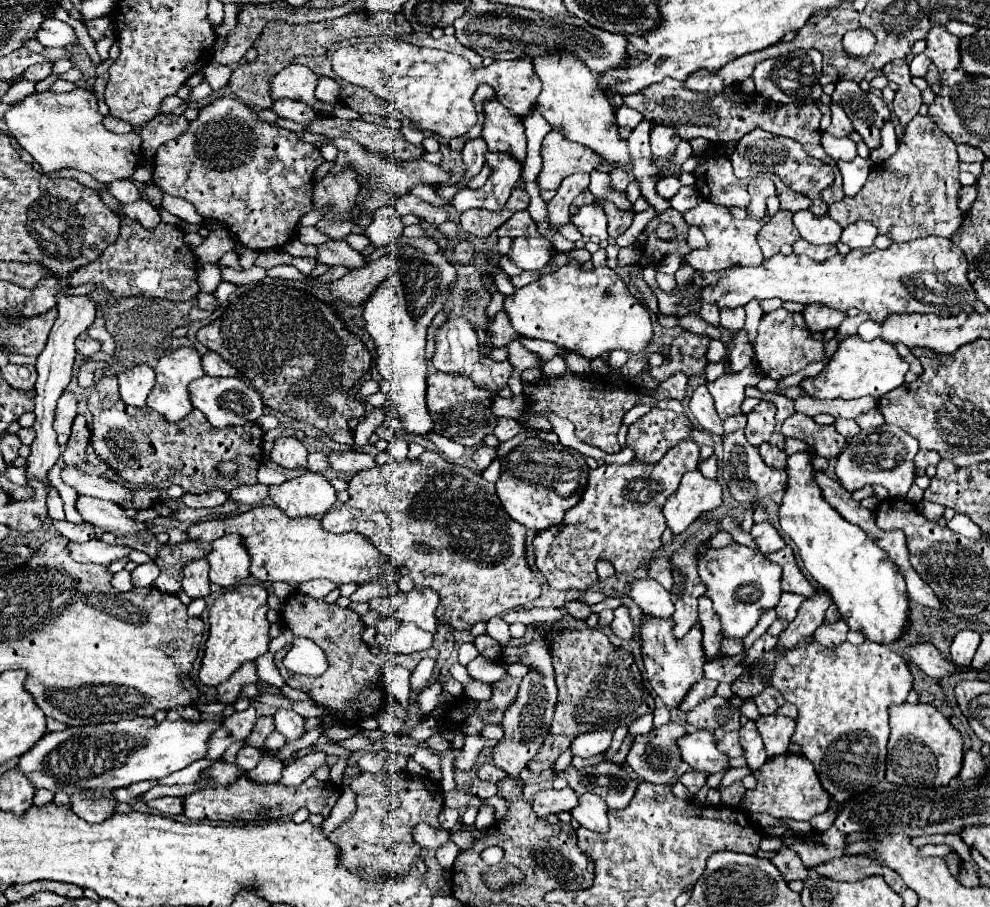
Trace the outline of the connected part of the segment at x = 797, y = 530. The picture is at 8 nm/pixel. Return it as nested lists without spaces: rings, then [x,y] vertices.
[[[809,453],[789,455],[785,471],[789,479],[779,507],[779,521],[781,529],[799,547],[805,569],[833,597],[841,617],[851,629],[861,629],[865,637],[875,643],[897,639],[907,625],[909,595],[905,593],[905,581],[895,563],[859,525],[845,521],[841,513],[825,501],[815,481]]]

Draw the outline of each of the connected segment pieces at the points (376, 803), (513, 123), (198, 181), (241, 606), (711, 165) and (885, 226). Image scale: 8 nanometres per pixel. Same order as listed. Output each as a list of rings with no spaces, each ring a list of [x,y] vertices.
[[[359,773],[349,781],[357,795],[357,809],[329,839],[339,847],[339,865],[367,881],[383,881],[389,875],[407,875],[411,865],[419,859],[421,849],[411,837],[411,829],[419,823],[441,825],[439,813],[443,809],[443,793],[439,783],[429,777],[399,773]]]
[[[499,101],[485,105],[487,121],[483,125],[483,139],[493,153],[507,153],[517,161],[527,157],[527,135],[519,117],[507,111]]]
[[[221,97],[217,101],[213,101],[211,105],[199,109],[199,117],[195,121],[189,123],[189,129],[185,133],[181,133],[177,139],[171,139],[167,143],[163,143],[159,149],[157,149],[157,155],[155,155],[155,171],[153,171],[153,181],[167,193],[167,195],[173,195],[173,197],[181,197],[189,203],[195,205],[197,213],[205,219],[215,219],[219,221],[221,225],[225,225],[245,247],[253,249],[253,251],[269,251],[269,249],[277,249],[277,247],[283,247],[289,239],[293,239],[295,235],[295,229],[297,229],[297,223],[301,219],[303,213],[311,211],[313,209],[313,173],[319,165],[323,165],[323,155],[319,149],[315,149],[311,143],[303,143],[297,133],[293,131],[287,131],[287,129],[281,129],[281,127],[273,127],[265,121],[259,121],[257,113],[253,109],[249,109],[247,105],[239,103],[237,99],[229,99],[229,97]]]
[[[255,583],[237,585],[235,589],[223,593],[215,599],[211,611],[209,611],[209,639],[205,657],[201,663],[199,679],[205,685],[219,685],[225,681],[235,669],[241,667],[243,661],[257,659],[269,649],[269,621],[265,613],[269,611],[267,605],[267,589]]]
[[[693,153],[691,157],[703,157],[703,163],[697,165],[693,171],[697,179],[697,189],[701,195],[711,201],[719,203],[725,207],[739,207],[746,209],[750,203],[748,193],[748,183],[750,179],[737,179],[731,167],[729,157],[711,157],[711,155],[701,155]]]
[[[917,115],[909,121],[899,149],[887,161],[873,165],[869,177],[855,197],[843,197],[841,201],[829,205],[827,215],[831,215],[841,227],[855,221],[873,223],[881,235],[891,241],[909,241],[929,235],[953,237],[963,223],[963,213],[959,211],[959,159],[957,145],[925,115]]]

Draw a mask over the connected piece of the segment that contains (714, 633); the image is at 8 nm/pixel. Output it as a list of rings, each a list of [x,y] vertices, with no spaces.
[[[699,597],[699,625],[703,631],[703,649],[705,649],[705,657],[707,661],[713,661],[715,657],[719,657],[719,647],[721,647],[721,625],[719,625],[719,617],[713,611],[711,599],[709,597]]]

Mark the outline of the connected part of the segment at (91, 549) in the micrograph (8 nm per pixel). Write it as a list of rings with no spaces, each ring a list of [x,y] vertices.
[[[91,539],[83,545],[79,543],[69,543],[71,557],[77,563],[95,563],[95,565],[111,565],[117,559],[127,557],[133,549],[127,545],[107,545],[103,541]]]

